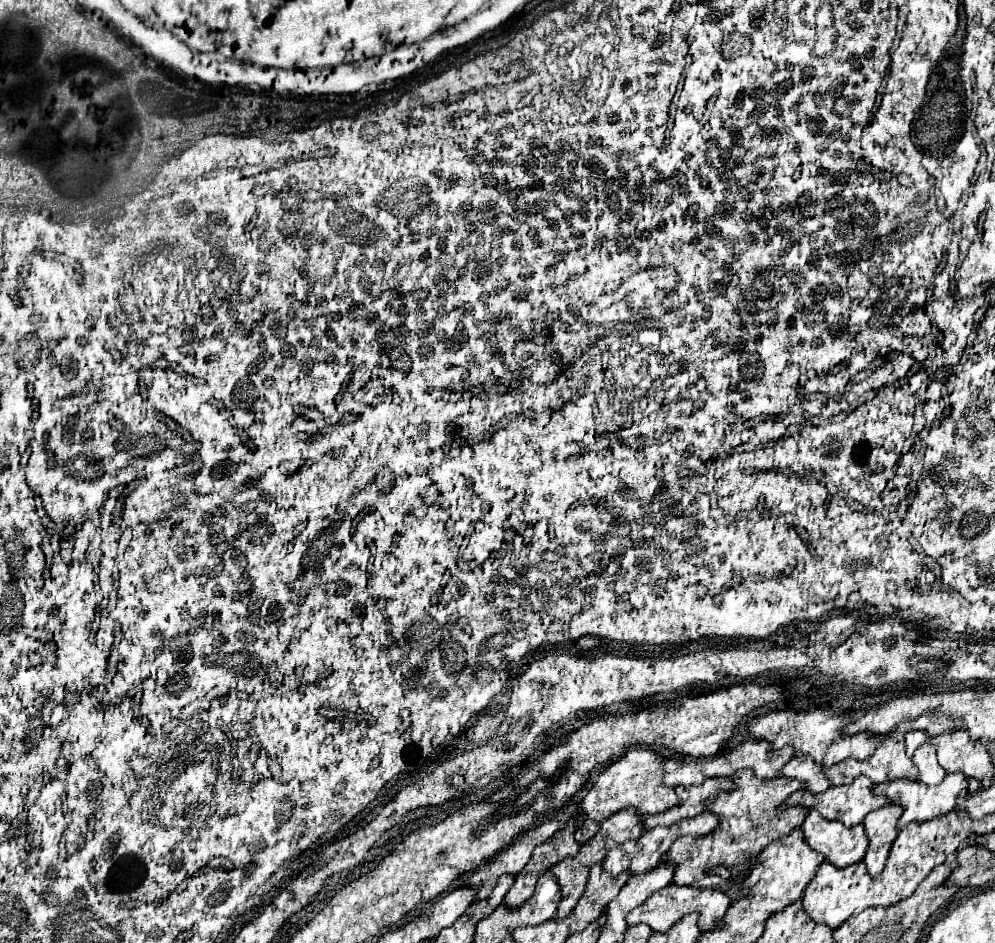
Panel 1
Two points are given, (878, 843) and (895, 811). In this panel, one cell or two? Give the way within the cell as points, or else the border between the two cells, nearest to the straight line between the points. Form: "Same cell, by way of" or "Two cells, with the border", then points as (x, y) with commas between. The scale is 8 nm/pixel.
Same cell, by way of (885, 827)

